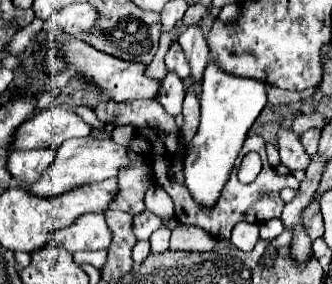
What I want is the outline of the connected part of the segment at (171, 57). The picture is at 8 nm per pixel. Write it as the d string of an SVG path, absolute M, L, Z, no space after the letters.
M174 43L170 47L170 51L166 53L166 69L176 73L180 79L188 79L190 77L190 67L186 65L186 57L182 53L182 47L178 43Z

